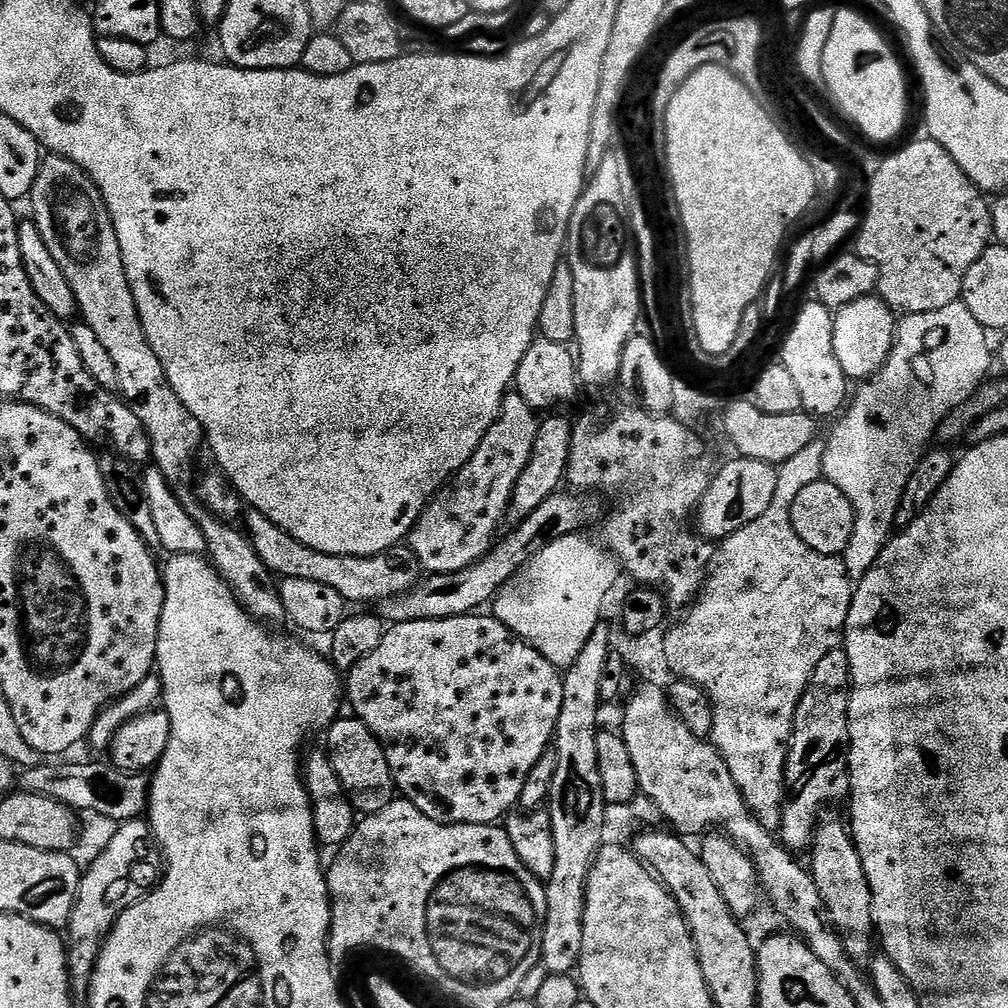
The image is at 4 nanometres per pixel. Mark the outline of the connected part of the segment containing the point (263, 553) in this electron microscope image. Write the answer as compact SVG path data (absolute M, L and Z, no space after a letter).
M248 508L243 513L243 531L254 546L258 558L266 562L266 570L270 570L277 578L307 578L310 582L322 582L322 586L330 586L338 590L349 605L372 604L390 598L394 594L409 592L421 579L422 569L411 548L397 546L387 548L376 556L339 556L338 554L322 554L322 550L310 550L298 538L286 534L266 514L257 508Z

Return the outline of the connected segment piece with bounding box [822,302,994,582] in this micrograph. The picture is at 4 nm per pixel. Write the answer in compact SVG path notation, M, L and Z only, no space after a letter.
M957 302L950 306L942 306L942 310L934 310L926 314L904 316L903 319L899 321L896 329L896 340L892 343L888 360L873 376L869 376L867 380L863 381L863 383L857 387L860 388L857 392L855 389L850 403L843 409L839 419L835 421L837 424L833 426L832 433L829 434L828 440L825 439L823 441L823 479L830 481L834 486L838 486L838 490L842 490L842 494L846 494L846 498L850 498L850 506L856 512L854 530L850 534L850 542L846 546L846 550L842 553L844 565L846 566L848 575L852 577L853 581L860 581L874 566L874 562L878 562L878 554L882 554L884 545L888 543L890 537L893 535L894 529L896 528L896 511L898 510L898 502L902 498L902 490L906 490L906 482L910 482L910 474L914 470L914 466L920 461L925 449L929 447L928 439L931 441L933 437L935 437L936 430L940 427L940 423L948 417L950 410L954 410L954 406L962 406L962 402L966 402L966 398L970 398L970 394L974 394L974 390L978 390L980 385L989 379L991 372L988 371L991 370L992 364L994 368L994 348L993 345L992 348L988 345L988 336L989 333L980 325L978 318L974 318L974 314L970 314L970 310L962 302Z

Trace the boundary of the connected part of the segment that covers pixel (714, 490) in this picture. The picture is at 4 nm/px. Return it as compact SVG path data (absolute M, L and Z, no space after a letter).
M735 459L715 469L710 486L694 513L696 531L709 542L722 541L734 534L734 530L750 526L754 518L770 510L770 502L774 499L774 489L778 486L777 465L757 460Z

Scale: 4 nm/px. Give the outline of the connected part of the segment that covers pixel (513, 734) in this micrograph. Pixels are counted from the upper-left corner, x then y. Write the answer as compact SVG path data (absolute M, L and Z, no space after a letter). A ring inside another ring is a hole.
M469 614L442 618L441 620L419 620L418 622L402 622L391 625L385 631L378 650L370 650L362 662L358 662L346 672L346 700L352 703L355 719L369 728L378 738L382 750L386 754L386 762L390 766L392 780L396 784L396 792L408 800L422 814L434 818L443 824L496 824L503 821L519 805L522 786L526 786L526 774L538 766L538 758L549 751L556 735L558 713L562 711L562 686L564 678L561 669L556 668L534 646L530 646L522 638L518 638L502 622L498 622L491 614Z

